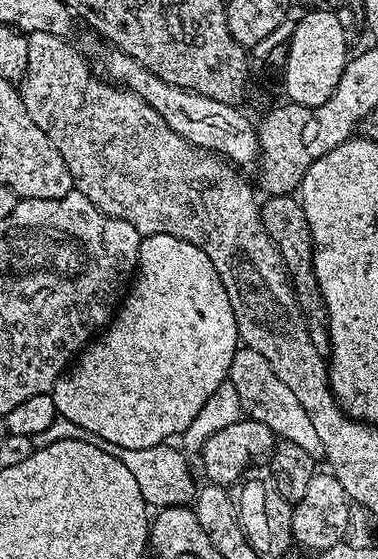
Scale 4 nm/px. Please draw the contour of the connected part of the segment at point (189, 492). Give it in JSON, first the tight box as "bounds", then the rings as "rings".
{"bounds":[31,415,197,510],"rings":[[[56,415],[52,425],[46,430],[41,430],[31,436],[31,441],[35,449],[43,449],[45,446],[52,445],[57,441],[85,441],[90,444],[101,446],[113,457],[117,458],[128,467],[133,478],[141,489],[142,500],[148,507],[160,510],[167,507],[189,506],[195,498],[197,483],[195,484],[193,476],[186,462],[186,455],[172,443],[164,442],[157,446],[149,446],[145,450],[132,450],[129,447],[116,446],[112,443],[102,443],[99,436],[89,434],[87,430],[82,430],[81,426],[74,425],[69,418]]]}

